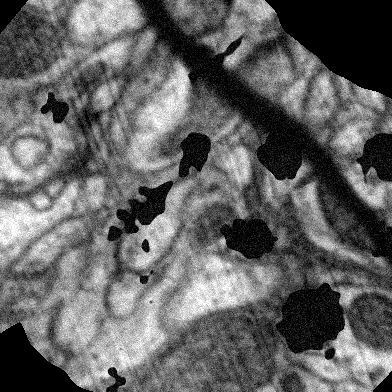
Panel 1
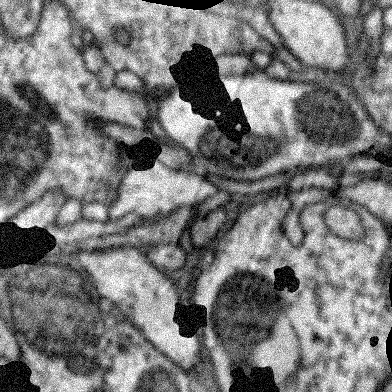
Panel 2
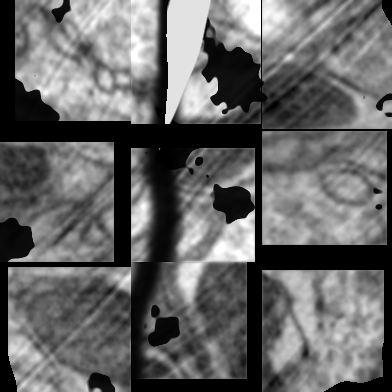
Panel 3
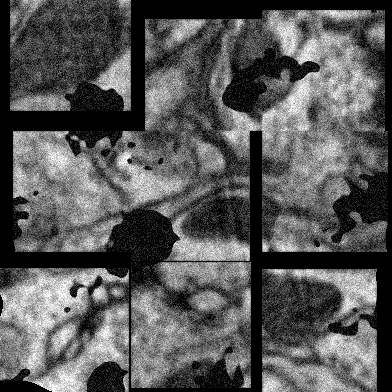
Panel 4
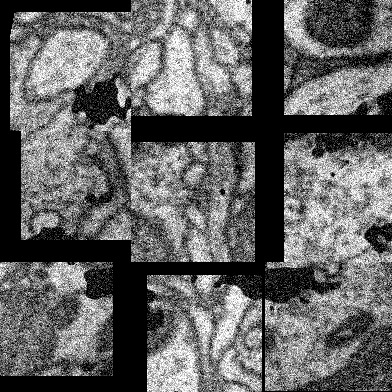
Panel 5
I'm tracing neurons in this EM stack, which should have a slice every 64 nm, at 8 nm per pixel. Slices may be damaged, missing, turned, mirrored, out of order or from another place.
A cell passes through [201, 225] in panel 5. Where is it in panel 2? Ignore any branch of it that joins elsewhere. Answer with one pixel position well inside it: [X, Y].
[71, 210]

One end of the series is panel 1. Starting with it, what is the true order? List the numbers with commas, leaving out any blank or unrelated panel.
1, 4, 3, 2, 5

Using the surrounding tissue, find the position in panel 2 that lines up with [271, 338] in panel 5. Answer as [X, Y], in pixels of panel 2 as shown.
[25, 30]

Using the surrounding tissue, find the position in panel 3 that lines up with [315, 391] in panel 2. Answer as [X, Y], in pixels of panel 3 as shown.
[324, 380]

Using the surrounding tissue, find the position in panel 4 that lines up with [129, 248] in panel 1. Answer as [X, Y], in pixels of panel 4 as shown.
[124, 179]

